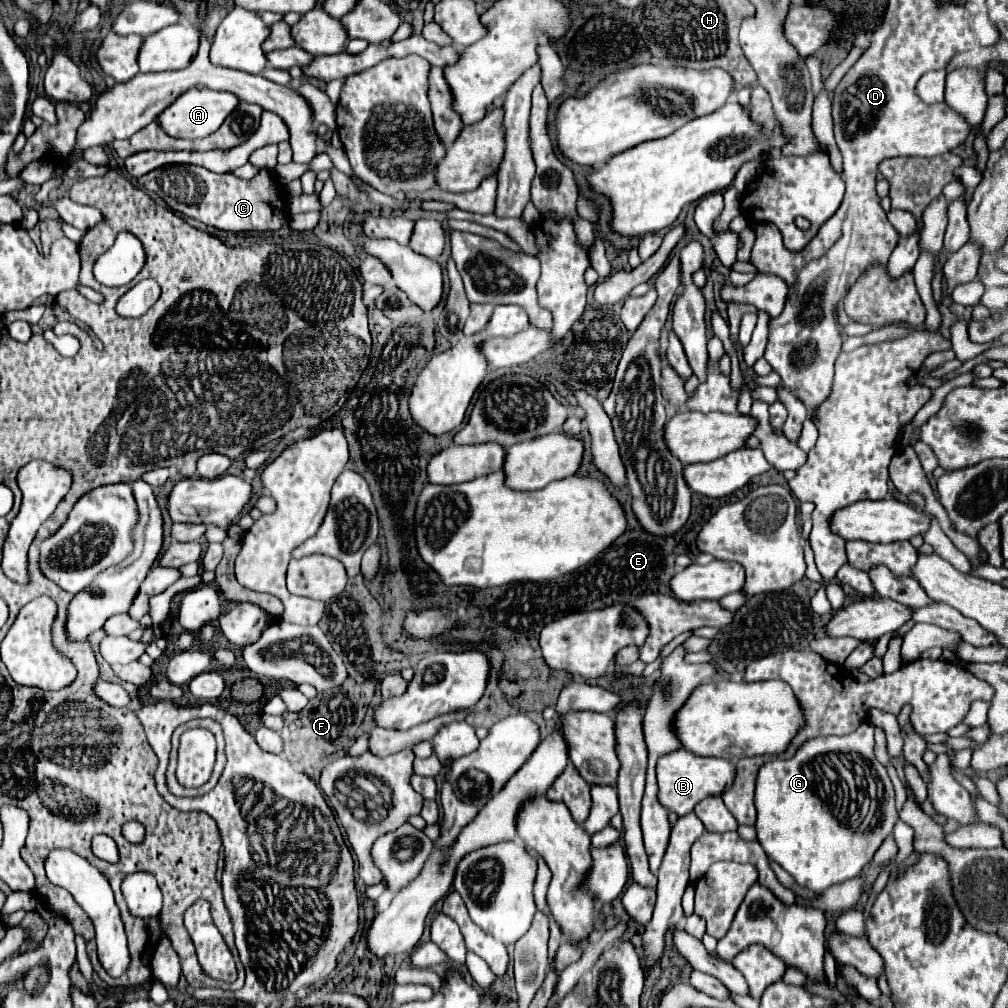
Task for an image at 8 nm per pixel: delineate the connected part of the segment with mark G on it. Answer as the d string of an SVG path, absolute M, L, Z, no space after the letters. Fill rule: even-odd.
M865 721L855 733L849 733L849 735L829 735L829 737L815 737L815 739L809 739L805 741L797 753L791 757L791 759L775 759L775 761L769 761L765 763L761 769L759 769L759 775L757 775L757 783L755 783L755 809L757 809L757 821L755 821L755 831L757 831L757 841L761 843L761 847L765 849L765 853L769 855L769 859L777 861L789 875L793 875L793 879L801 885L801 887L807 887L811 891L817 891L821 893L823 889L827 889L829 885L833 883L841 883L845 879L853 879L861 867L865 863L869 863L875 855L875 851L879 849L879 845L883 843L883 839L887 835L893 833L893 825L897 821L897 811L895 811L895 791L893 791L893 785L891 785L891 779L887 775L887 769L875 759L873 755L873 729L875 725Z

